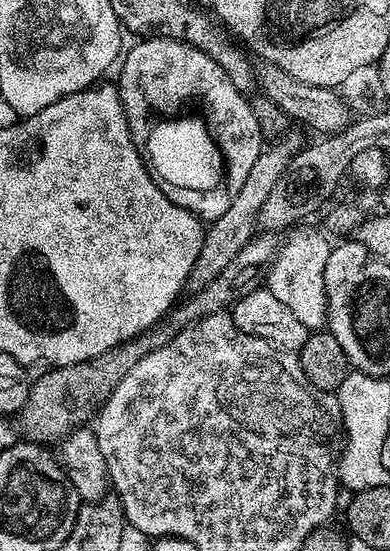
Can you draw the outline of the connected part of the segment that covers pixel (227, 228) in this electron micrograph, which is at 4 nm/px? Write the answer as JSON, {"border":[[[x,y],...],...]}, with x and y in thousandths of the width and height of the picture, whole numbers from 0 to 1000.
{"border":[[[728,258],[700,260],[708,261],[700,269],[687,265],[669,274],[662,294],[651,294],[651,303],[631,321],[631,330],[621,330],[621,345],[610,345],[600,367],[590,367],[590,381],[579,381],[579,388],[531,408],[508,475],[497,475],[497,490],[482,501],[485,525],[510,526],[549,512],[549,505],[559,505],[559,497],[569,497],[569,490],[579,490],[579,483],[590,483],[590,475],[600,475],[600,468],[610,468],[610,461],[659,426],[662,388],[672,374],[682,374],[692,345],[703,345],[703,338],[726,328],[728,314],[738,310],[754,281],[751,270],[744,272],[718,260]]]}

